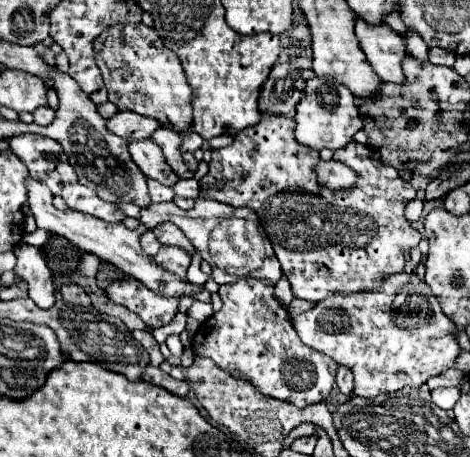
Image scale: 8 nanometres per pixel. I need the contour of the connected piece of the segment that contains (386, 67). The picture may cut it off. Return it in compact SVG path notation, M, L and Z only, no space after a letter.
M356 17L356 37L360 47L372 65L374 73L382 81L402 83L402 57L406 53L402 37L392 31L388 25L366 25L360 17Z

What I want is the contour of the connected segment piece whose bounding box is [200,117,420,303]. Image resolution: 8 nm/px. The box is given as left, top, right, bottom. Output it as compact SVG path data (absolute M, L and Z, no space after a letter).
M262 117L258 125L246 127L240 135L236 135L232 145L212 149L212 161L208 163L210 169L200 179L202 197L216 199L232 207L248 207L258 215L266 237L274 245L282 271L292 285L294 297L312 303L318 303L328 295L354 295L380 287L390 273L404 271L406 255L420 243L420 233L404 215L406 203L416 197L412 183L404 181L396 169L384 167L378 151L356 141L336 150L333 159L350 165L358 173L358 183L354 189L324 189L314 175L318 151L306 149L306 145L298 145L298 141L294 141L294 119Z

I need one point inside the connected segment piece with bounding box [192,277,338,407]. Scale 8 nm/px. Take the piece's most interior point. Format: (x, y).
(252, 334)

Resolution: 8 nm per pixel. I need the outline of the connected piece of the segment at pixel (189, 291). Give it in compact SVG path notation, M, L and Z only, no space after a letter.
M28 179L28 201L30 201L30 209L32 209L32 215L38 223L38 227L42 229L48 229L56 235L62 235L66 237L68 241L72 241L78 249L82 251L88 251L88 253L94 253L96 257L100 257L102 261L108 261L108 263L114 263L118 269L122 269L124 273L132 275L134 279L142 281L148 289L160 293L160 295L166 295L166 297L184 297L184 295L196 295L198 301L206 301L210 303L210 293L200 287L200 285L192 285L190 281L186 279L180 279L176 275L170 275L166 271L162 271L152 257L148 257L140 243L138 243L138 237L140 237L148 229L140 224L139 227L133 231L126 229L122 223L106 223L102 219L96 219L96 217L90 217L88 213L78 213L78 211L58 211L54 209L52 205L52 199L54 195L50 193L50 189L46 189L46 185L34 181L34 179Z

